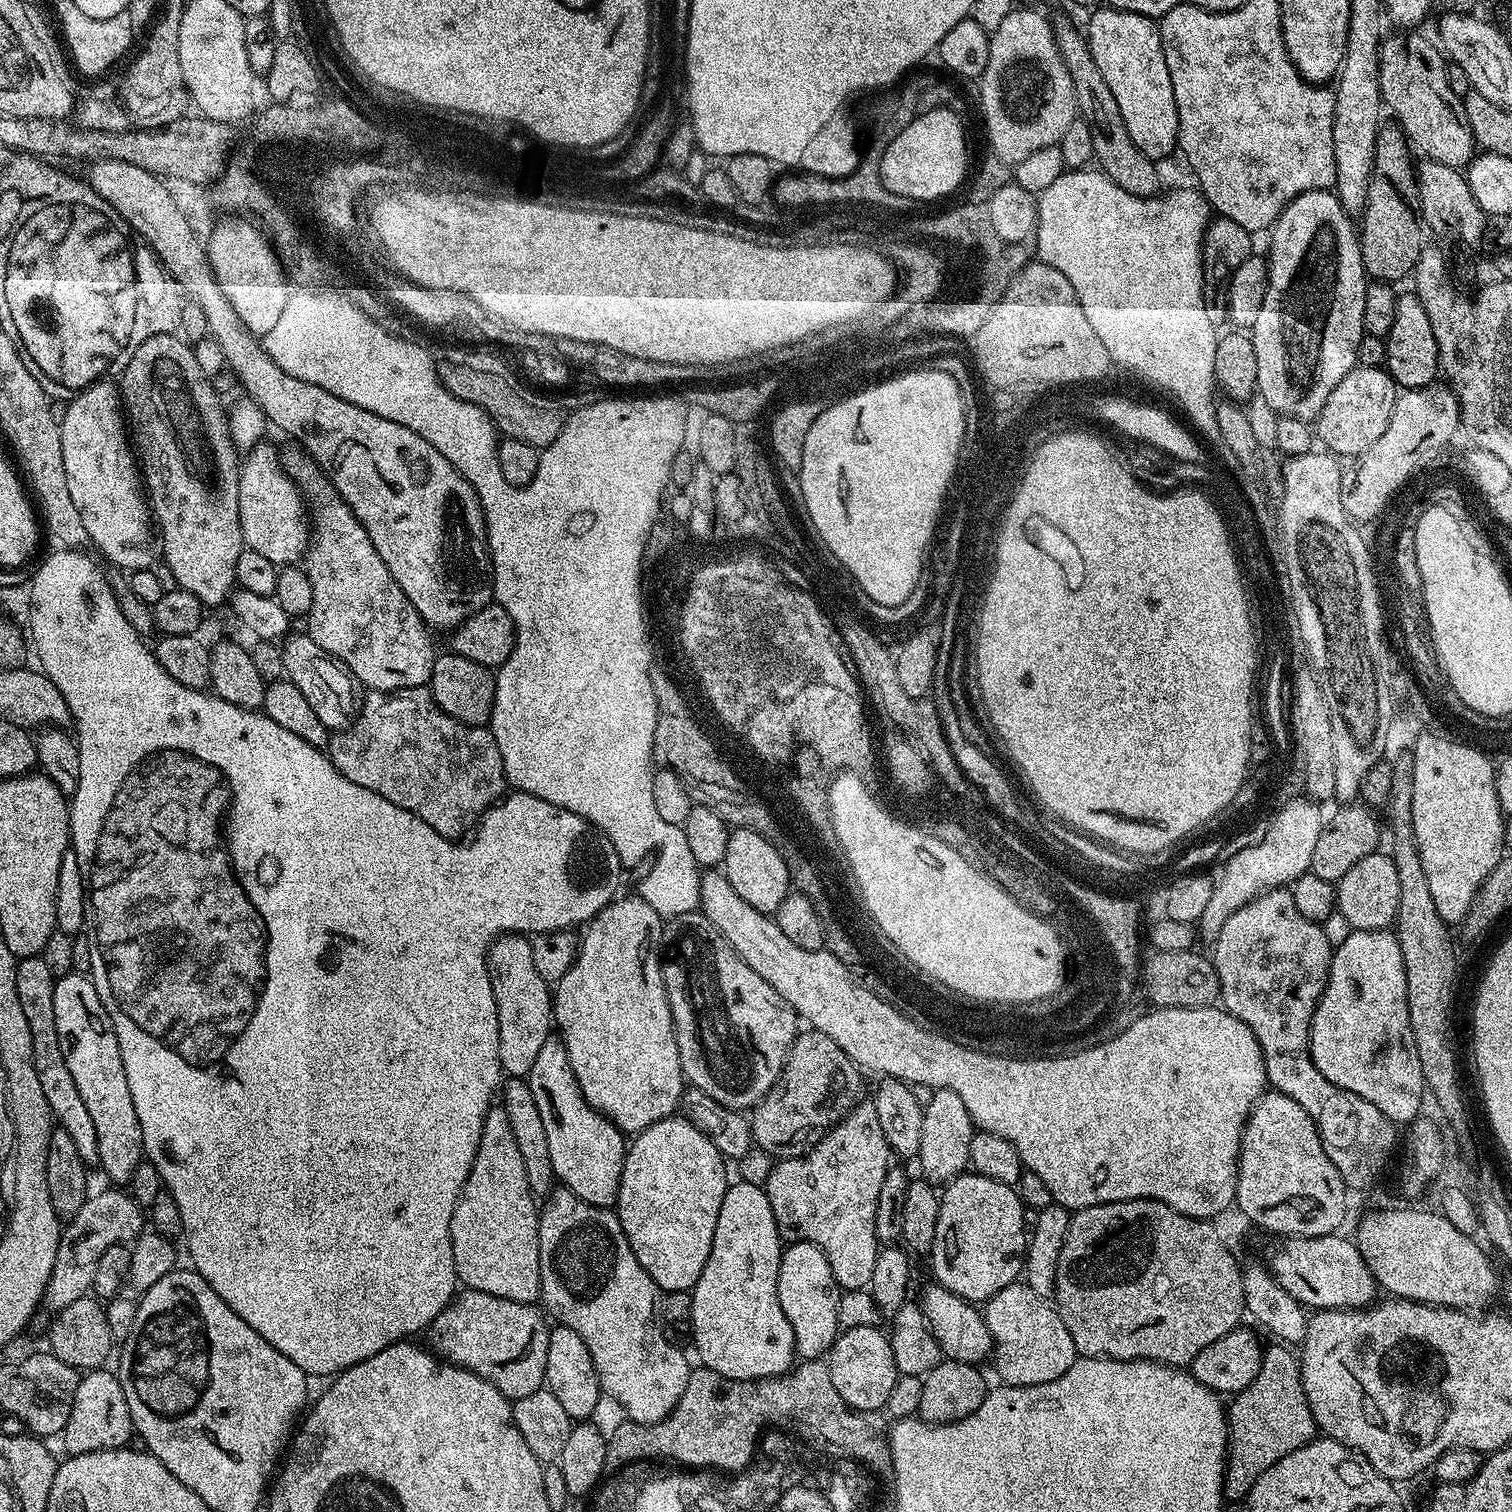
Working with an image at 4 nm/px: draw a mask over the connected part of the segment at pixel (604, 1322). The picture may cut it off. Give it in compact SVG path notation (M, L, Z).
M563 1186L557 1187L544 1201L546 1201L545 1204L542 1204L538 1212L540 1218L540 1225L538 1226L538 1266L540 1267L539 1303L542 1305L543 1311L549 1317L552 1315L559 1327L574 1330L574 1334L578 1334L578 1338L582 1338L582 1342L586 1342L586 1350L590 1350L590 1358L594 1362L594 1370L600 1383L601 1393L607 1399L609 1396L610 1399L617 1400L624 1407L624 1412L628 1415L625 1417L631 1423L657 1424L660 1420L666 1419L674 1410L674 1406L678 1402L682 1390L686 1390L686 1382L690 1373L690 1363L688 1364L687 1358L676 1349L679 1347L673 1341L666 1339L658 1323L656 1305L662 1295L661 1289L656 1287L656 1284L650 1278L650 1274L646 1274L646 1270L638 1262L638 1258L634 1254L634 1250L622 1230L620 1219L616 1217L616 1213L612 1208L594 1206L590 1202L578 1198L571 1190Z

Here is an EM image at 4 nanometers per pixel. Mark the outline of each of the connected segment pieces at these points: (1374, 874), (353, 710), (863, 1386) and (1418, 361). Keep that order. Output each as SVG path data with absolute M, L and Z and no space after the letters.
M1379 850L1369 852L1346 874L1342 874L1340 880L1335 881L1336 906L1335 911L1346 918L1349 929L1358 932L1378 932L1393 927L1398 910L1399 888L1398 875L1391 858L1385 856Z
M288 634L282 640L282 668L283 675L302 690L306 702L314 709L314 714L330 730L343 730L352 723L358 711L358 696L356 700L356 688L354 677L341 660L335 660L314 638L307 634L292 636Z
M854 1326L845 1328L836 1337L826 1353L826 1363L830 1370L830 1382L834 1390L857 1412L880 1412L887 1409L890 1390L898 1375L894 1362L891 1339L880 1333L879 1327Z
M1415 291L1397 295L1394 306L1394 320L1390 322L1390 330L1384 340L1386 370L1392 375L1401 389L1424 388L1437 379L1441 371L1438 342L1434 338L1434 330L1430 326L1430 318L1426 314L1426 306L1422 306Z

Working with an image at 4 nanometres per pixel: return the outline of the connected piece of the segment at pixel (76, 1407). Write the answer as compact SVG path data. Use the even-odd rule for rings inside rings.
M92 1370L81 1375L80 1385L74 1394L70 1418L62 1433L62 1441L71 1455L97 1452L107 1448L122 1448L133 1439L134 1429L130 1410L126 1406L126 1394L122 1394L120 1380L115 1371Z

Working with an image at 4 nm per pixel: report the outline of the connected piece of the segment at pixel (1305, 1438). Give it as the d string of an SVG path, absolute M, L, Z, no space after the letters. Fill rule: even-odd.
M1283 1343L1272 1344L1261 1353L1254 1381L1243 1391L1235 1393L1232 1404L1228 1406L1229 1441L1225 1456L1224 1495L1232 1502L1241 1501L1261 1473L1286 1454L1315 1439L1318 1430L1306 1402L1297 1355Z

